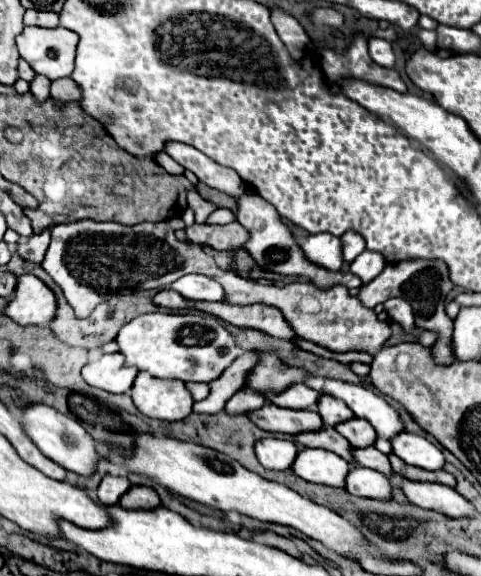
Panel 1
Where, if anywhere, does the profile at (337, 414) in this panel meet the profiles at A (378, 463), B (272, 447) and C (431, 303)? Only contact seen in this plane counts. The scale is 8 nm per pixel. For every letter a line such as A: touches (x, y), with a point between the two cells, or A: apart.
A: apart
B: apart
C: apart

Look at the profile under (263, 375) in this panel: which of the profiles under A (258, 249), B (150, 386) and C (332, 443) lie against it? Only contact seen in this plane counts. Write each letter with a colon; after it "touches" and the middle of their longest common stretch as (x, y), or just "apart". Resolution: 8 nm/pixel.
A: apart
B: apart
C: apart

